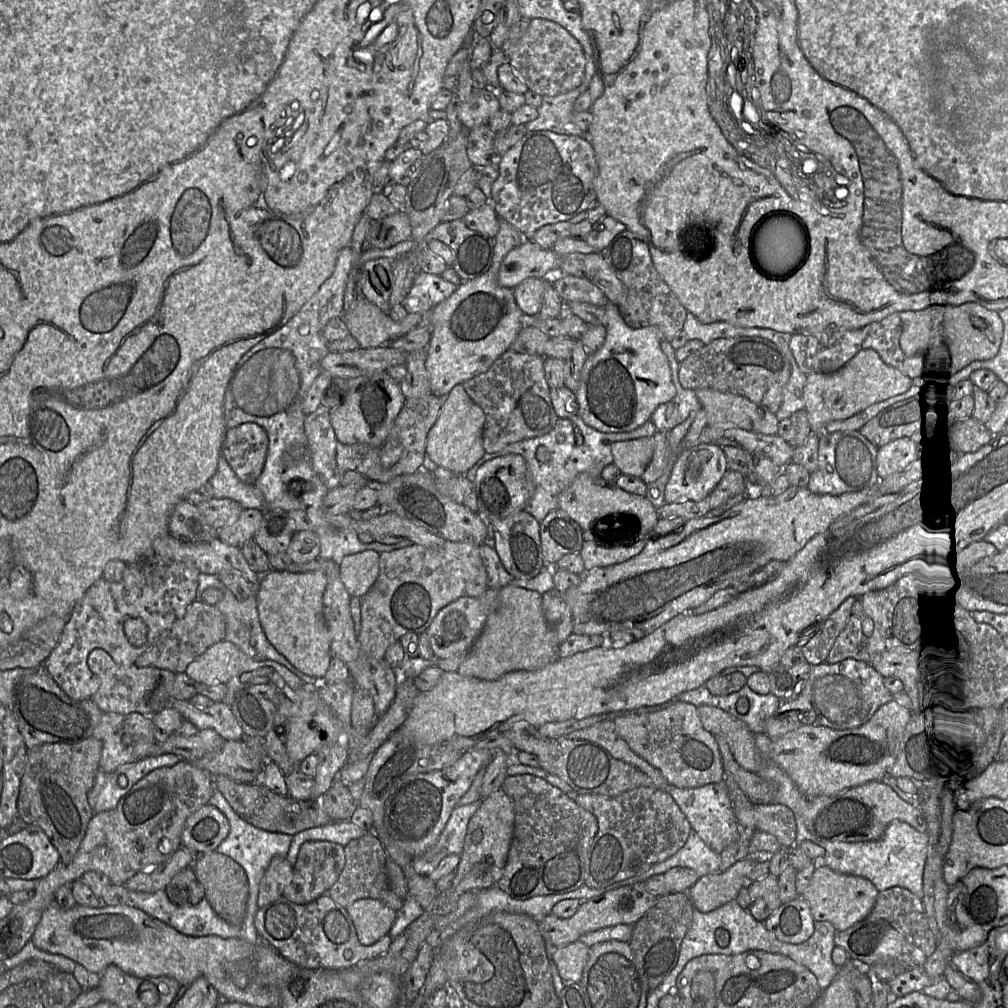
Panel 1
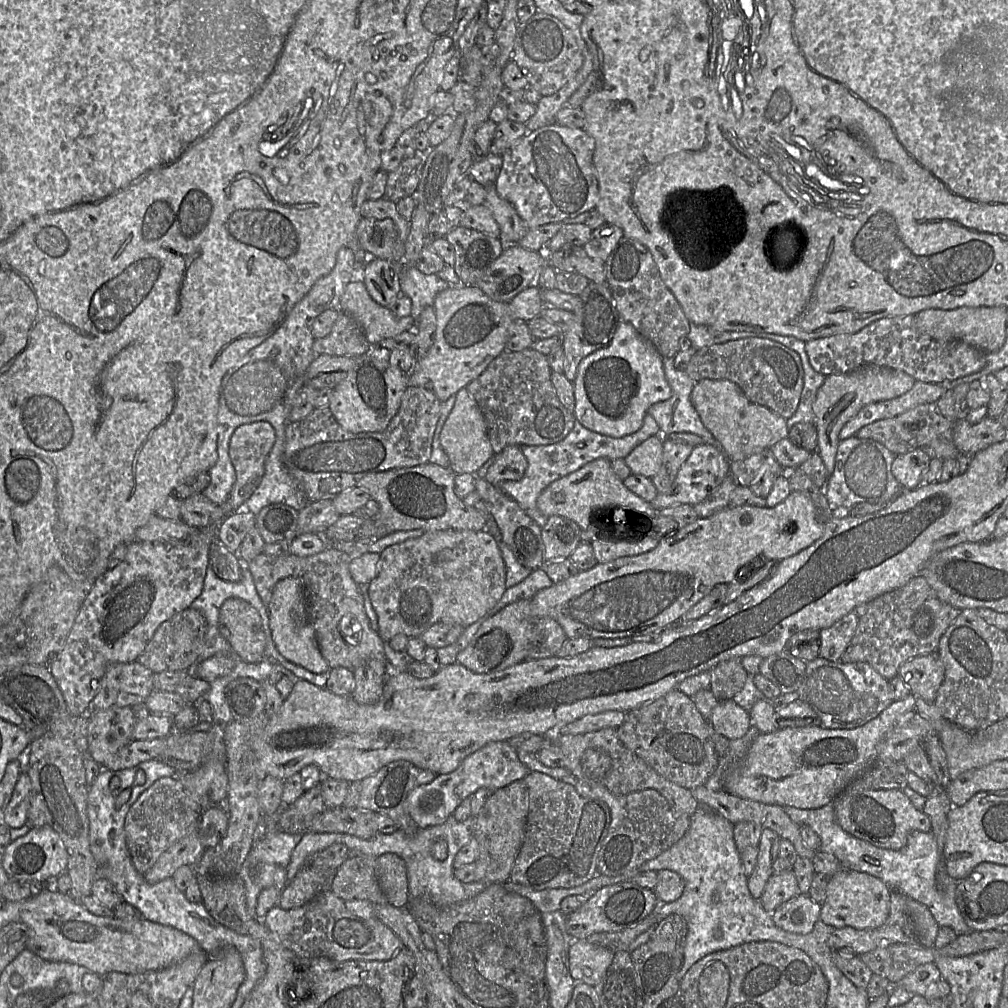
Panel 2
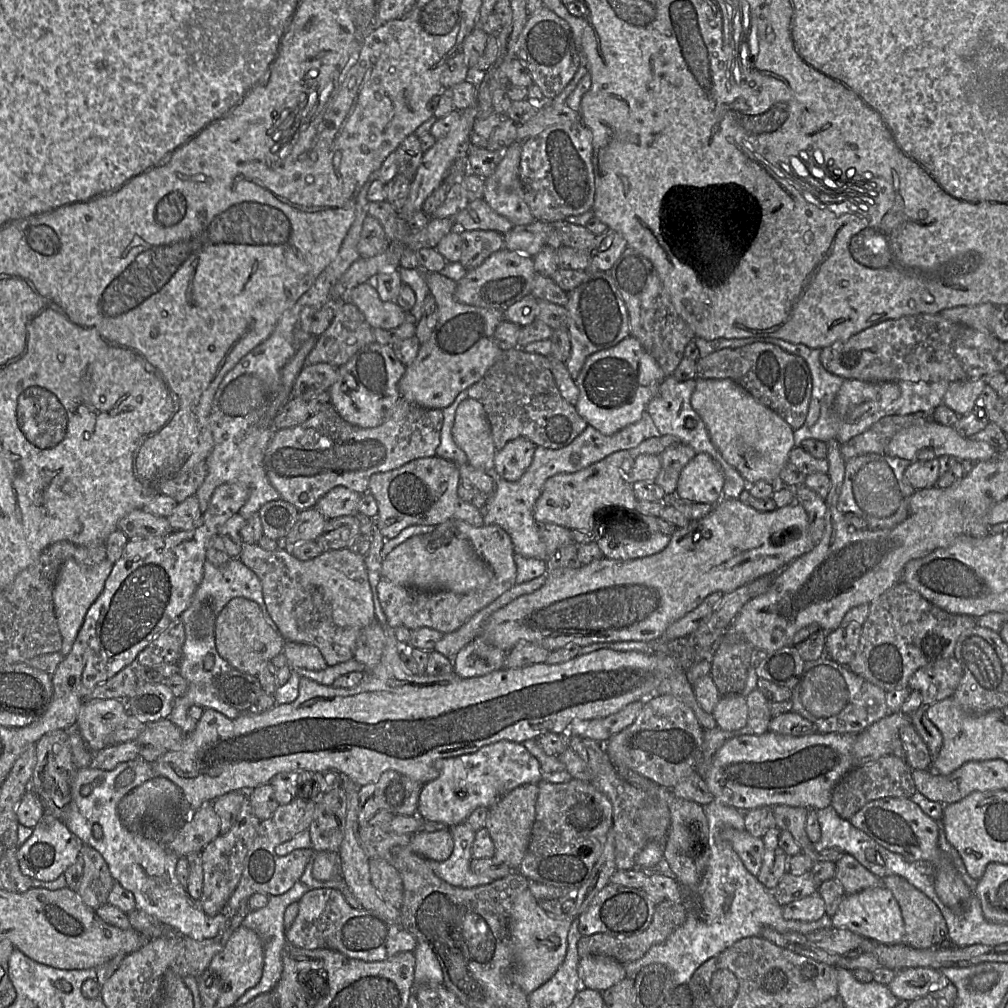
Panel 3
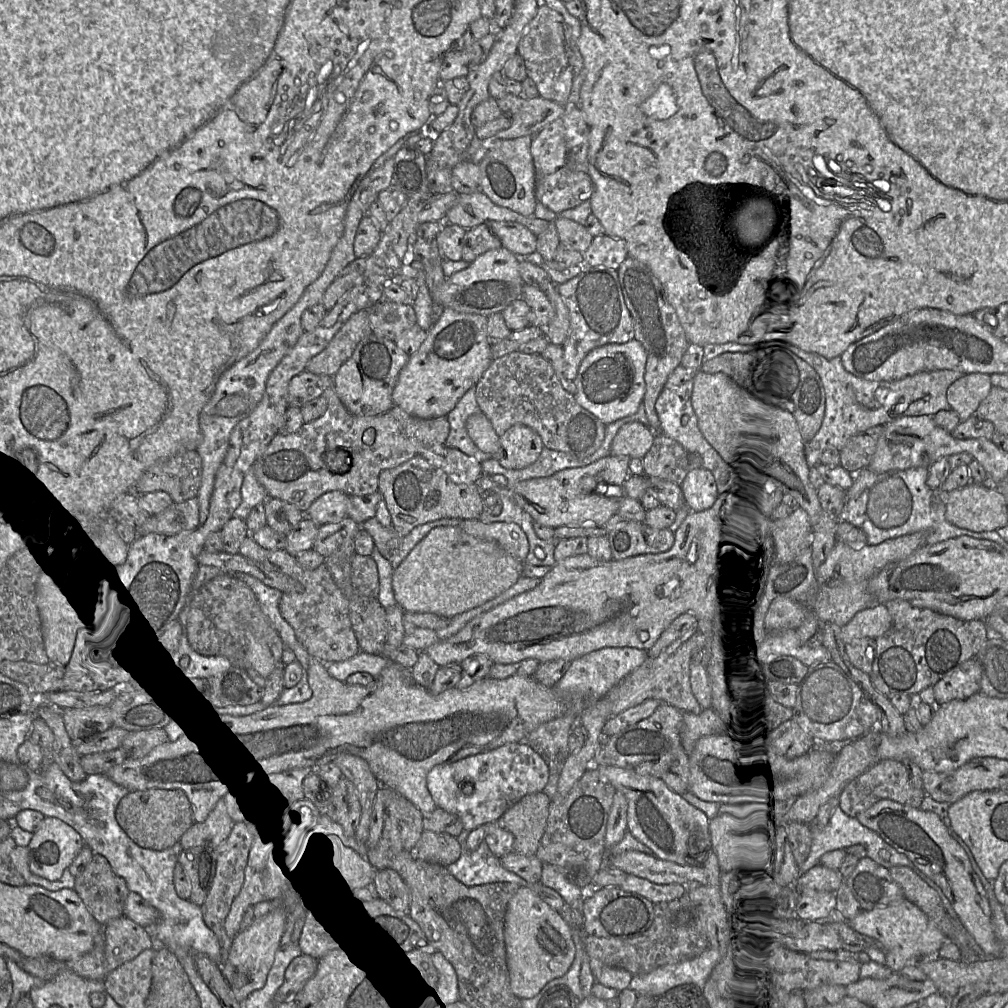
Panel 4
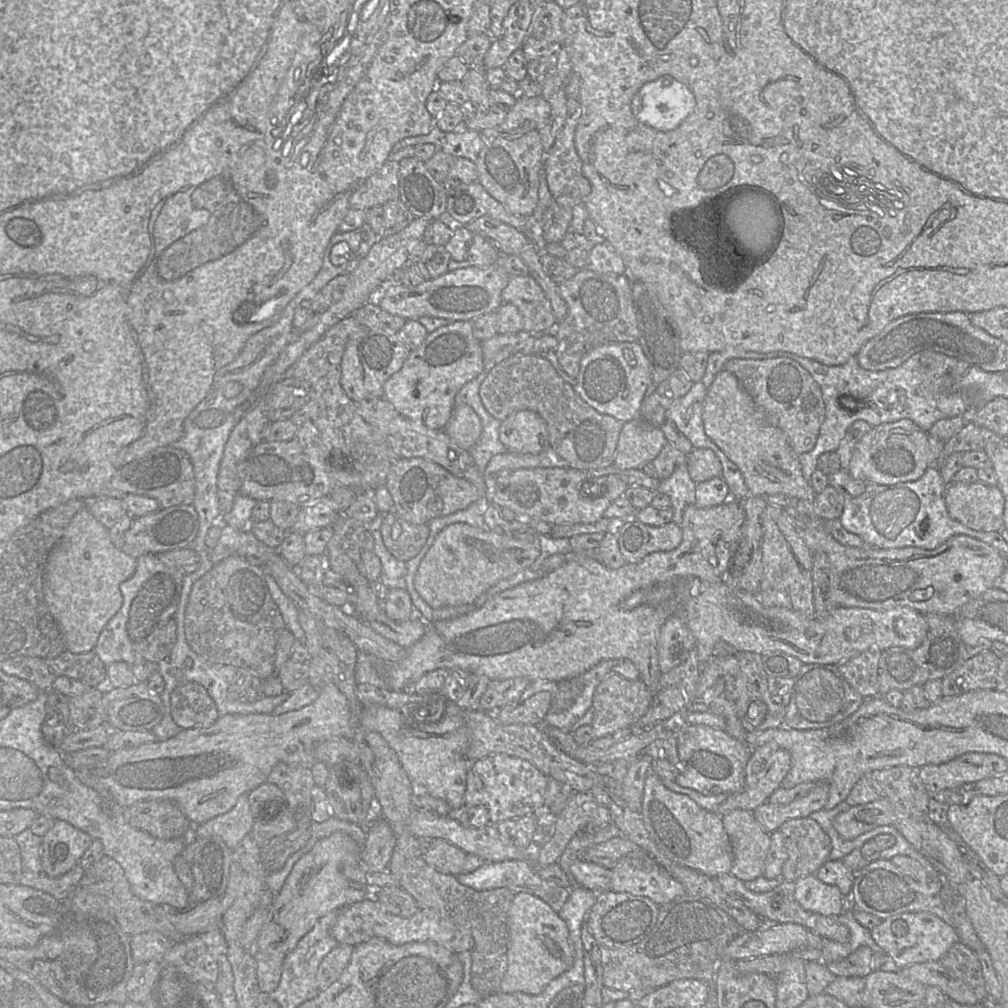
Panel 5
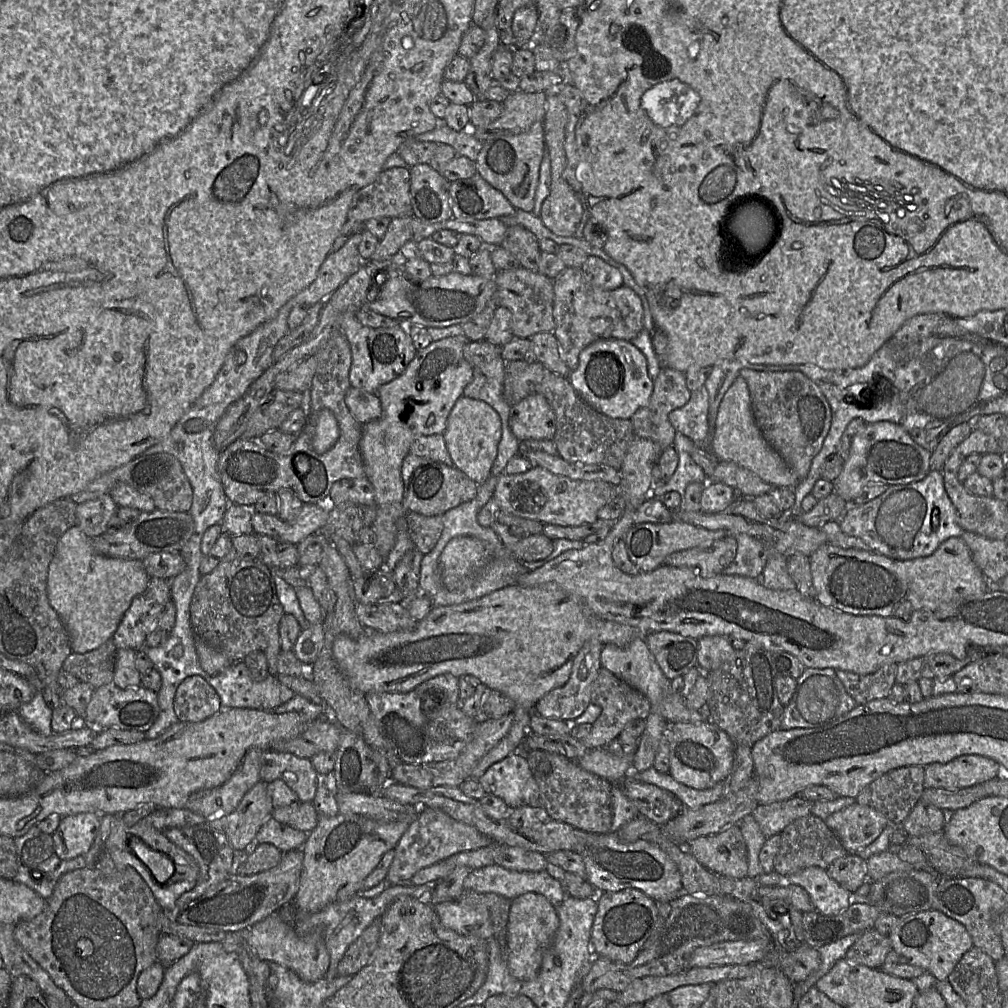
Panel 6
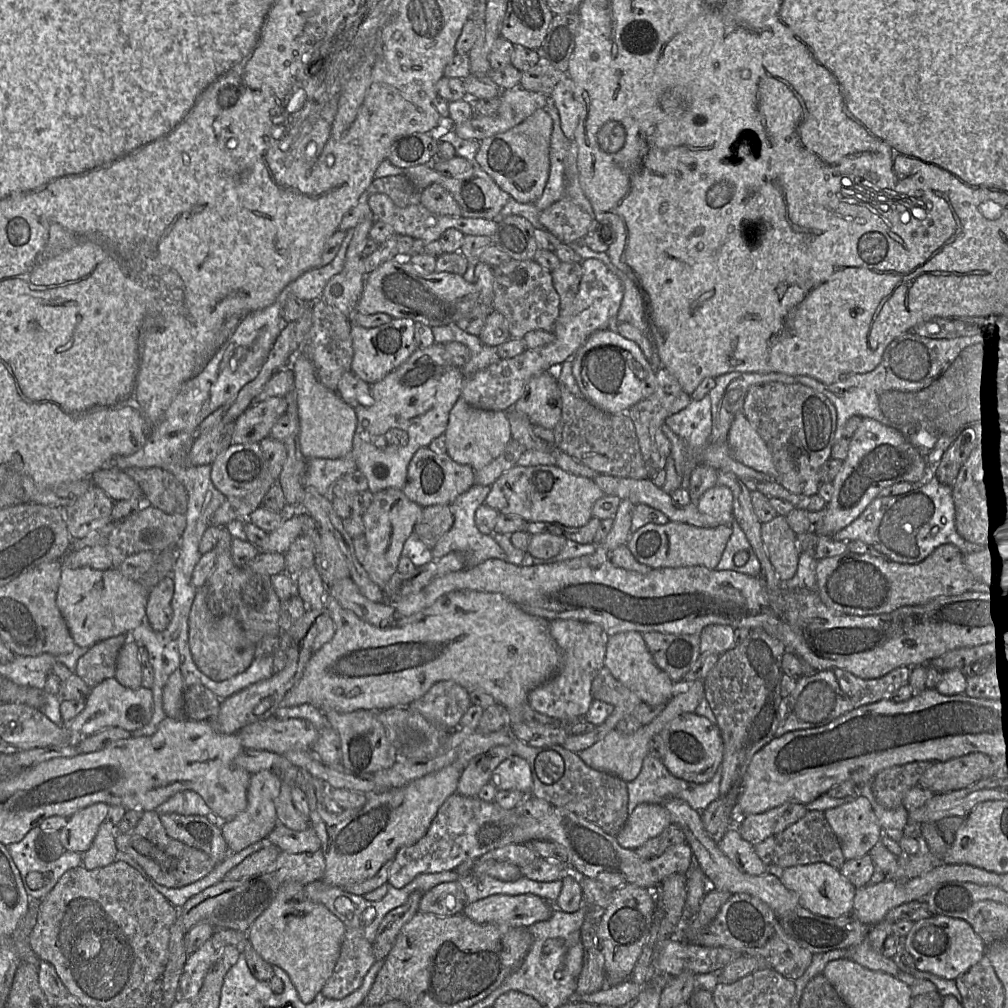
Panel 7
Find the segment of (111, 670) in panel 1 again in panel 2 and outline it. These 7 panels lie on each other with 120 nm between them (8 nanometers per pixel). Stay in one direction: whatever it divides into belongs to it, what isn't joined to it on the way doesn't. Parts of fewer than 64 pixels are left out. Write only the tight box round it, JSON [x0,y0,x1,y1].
[91,662,155,709]

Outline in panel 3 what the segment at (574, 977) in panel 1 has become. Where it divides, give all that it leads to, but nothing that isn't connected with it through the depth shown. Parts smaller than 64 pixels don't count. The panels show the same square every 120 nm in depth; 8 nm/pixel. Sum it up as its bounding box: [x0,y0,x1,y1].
[577,955,626,992]

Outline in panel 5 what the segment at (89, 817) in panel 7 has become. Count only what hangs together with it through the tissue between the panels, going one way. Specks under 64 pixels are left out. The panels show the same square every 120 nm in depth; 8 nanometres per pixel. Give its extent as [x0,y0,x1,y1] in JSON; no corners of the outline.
[40,820,93,877]

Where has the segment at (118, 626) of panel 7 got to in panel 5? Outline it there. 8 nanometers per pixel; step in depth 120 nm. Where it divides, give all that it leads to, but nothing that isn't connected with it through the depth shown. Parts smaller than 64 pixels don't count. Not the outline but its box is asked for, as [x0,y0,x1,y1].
[44,508,137,653]

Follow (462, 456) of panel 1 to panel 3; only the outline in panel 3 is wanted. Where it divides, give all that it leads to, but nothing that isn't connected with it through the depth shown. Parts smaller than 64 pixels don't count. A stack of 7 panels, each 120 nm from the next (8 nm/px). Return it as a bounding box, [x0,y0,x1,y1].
[452,397,496,471]

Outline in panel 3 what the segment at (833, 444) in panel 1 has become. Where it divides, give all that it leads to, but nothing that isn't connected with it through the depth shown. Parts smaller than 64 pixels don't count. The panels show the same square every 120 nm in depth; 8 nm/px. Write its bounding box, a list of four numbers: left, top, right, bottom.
[837,453,916,529]

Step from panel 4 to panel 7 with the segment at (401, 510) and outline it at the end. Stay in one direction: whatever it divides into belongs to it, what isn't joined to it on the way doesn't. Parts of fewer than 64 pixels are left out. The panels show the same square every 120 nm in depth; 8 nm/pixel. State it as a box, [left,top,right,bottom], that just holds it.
[403,447,475,508]

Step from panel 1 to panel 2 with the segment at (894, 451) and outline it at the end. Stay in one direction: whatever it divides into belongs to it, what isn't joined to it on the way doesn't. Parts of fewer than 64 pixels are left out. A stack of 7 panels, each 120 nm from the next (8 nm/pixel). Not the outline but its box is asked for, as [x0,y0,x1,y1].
[891,448,930,491]

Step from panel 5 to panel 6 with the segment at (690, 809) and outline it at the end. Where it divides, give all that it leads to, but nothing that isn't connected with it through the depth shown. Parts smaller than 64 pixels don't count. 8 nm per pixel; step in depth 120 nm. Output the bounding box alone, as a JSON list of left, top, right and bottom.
[678,824,747,876]

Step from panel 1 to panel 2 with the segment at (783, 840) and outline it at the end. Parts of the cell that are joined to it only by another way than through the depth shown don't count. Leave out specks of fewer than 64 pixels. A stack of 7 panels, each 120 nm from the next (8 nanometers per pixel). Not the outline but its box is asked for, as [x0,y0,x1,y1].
[691,785,817,860]

